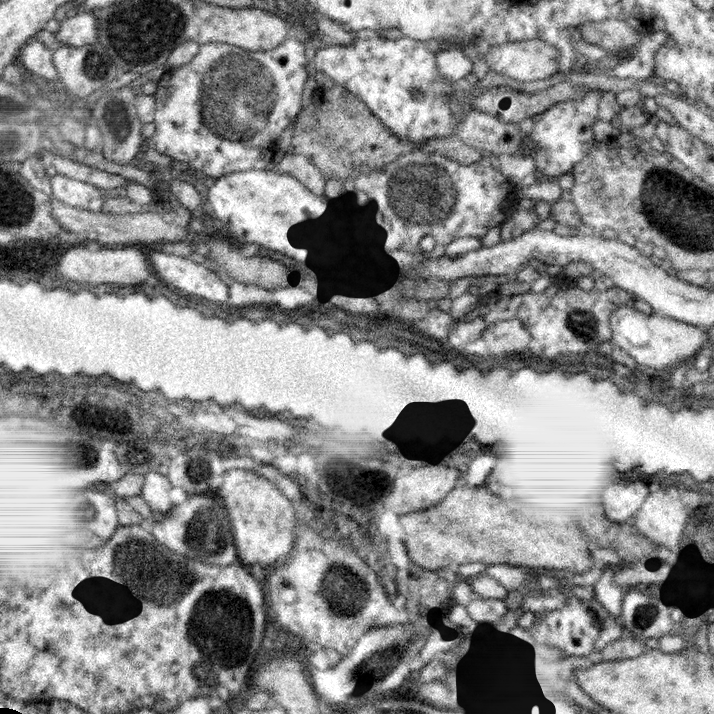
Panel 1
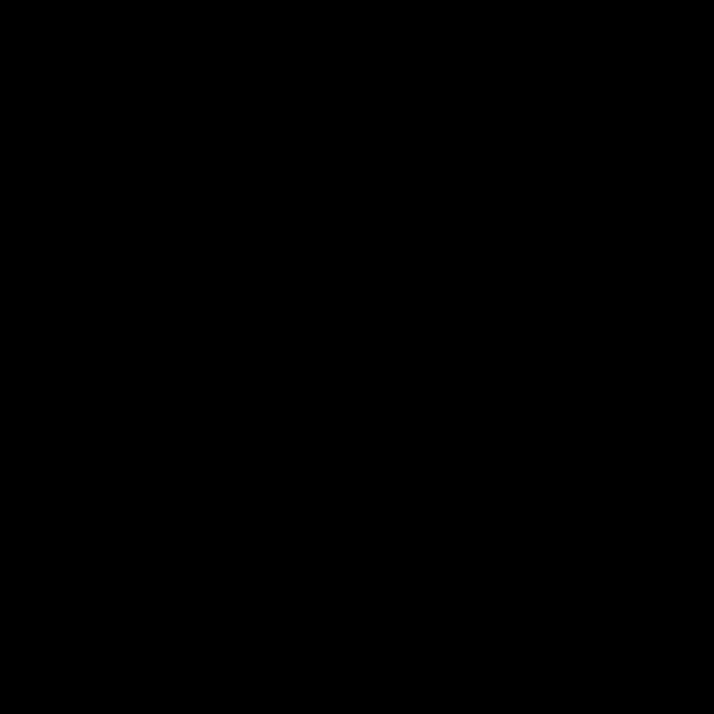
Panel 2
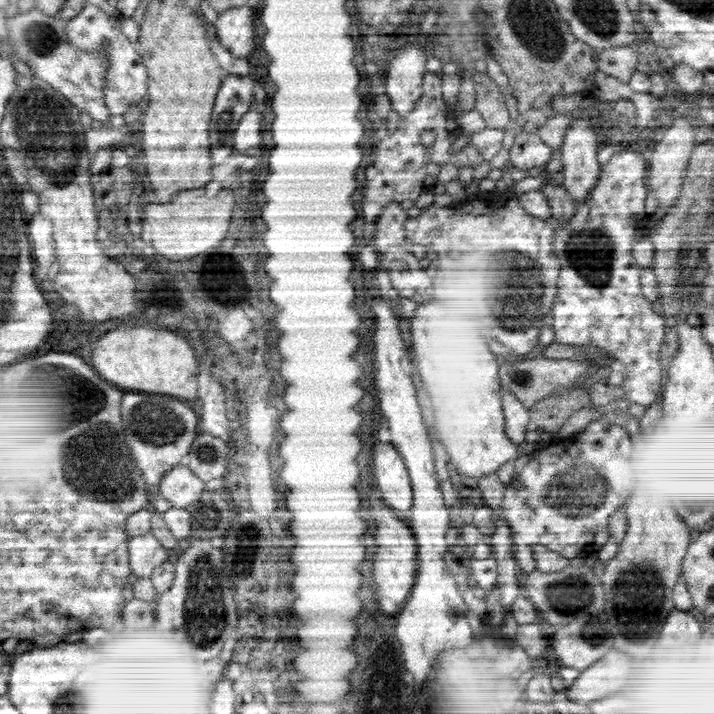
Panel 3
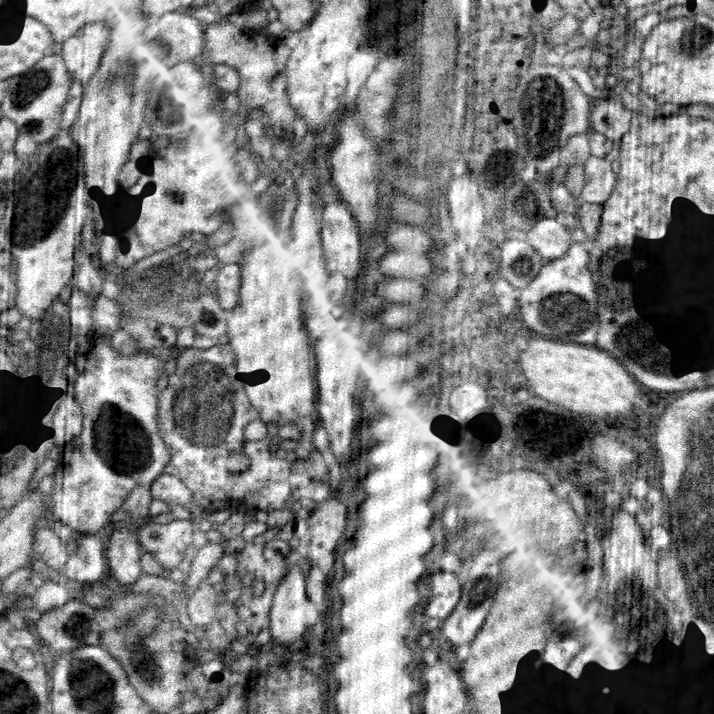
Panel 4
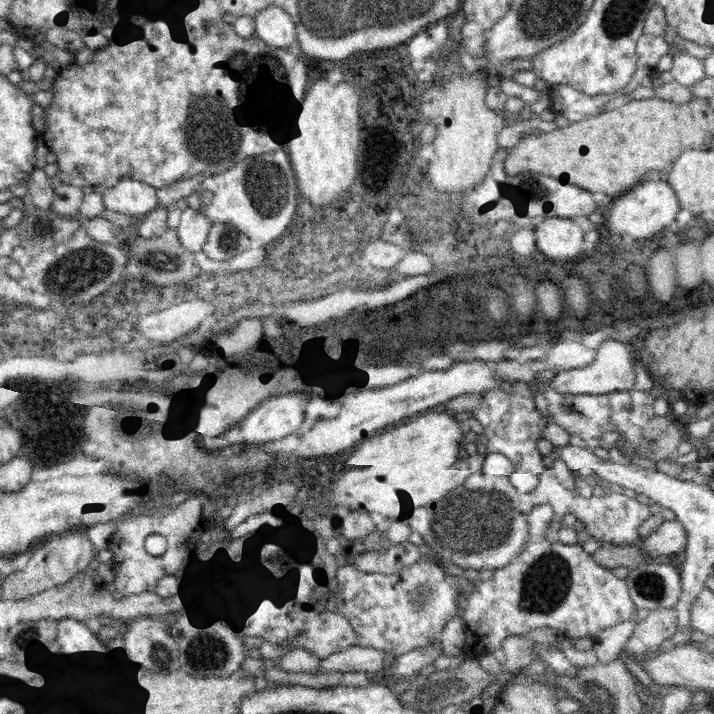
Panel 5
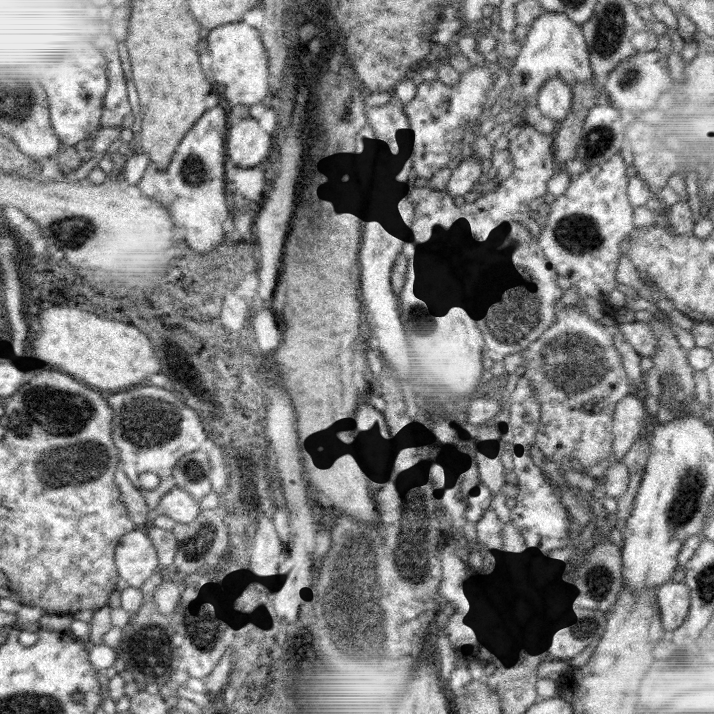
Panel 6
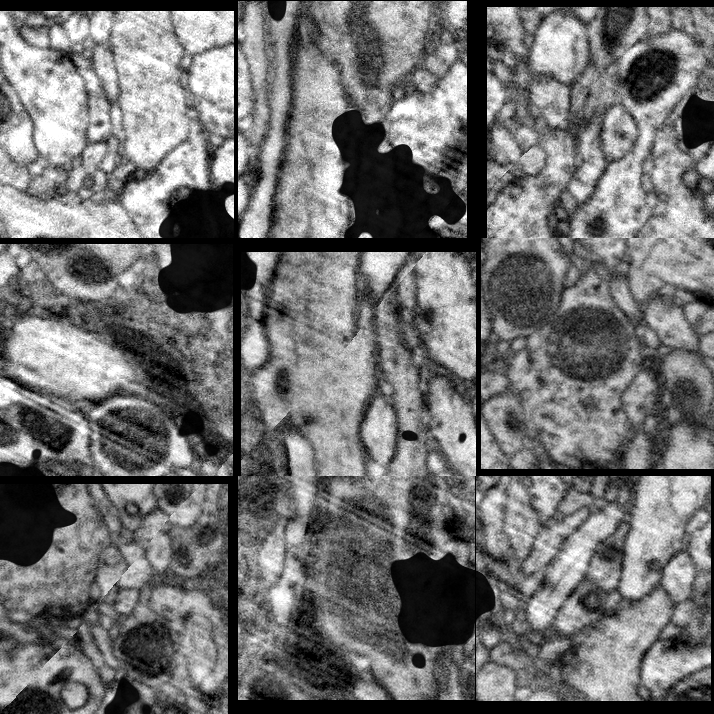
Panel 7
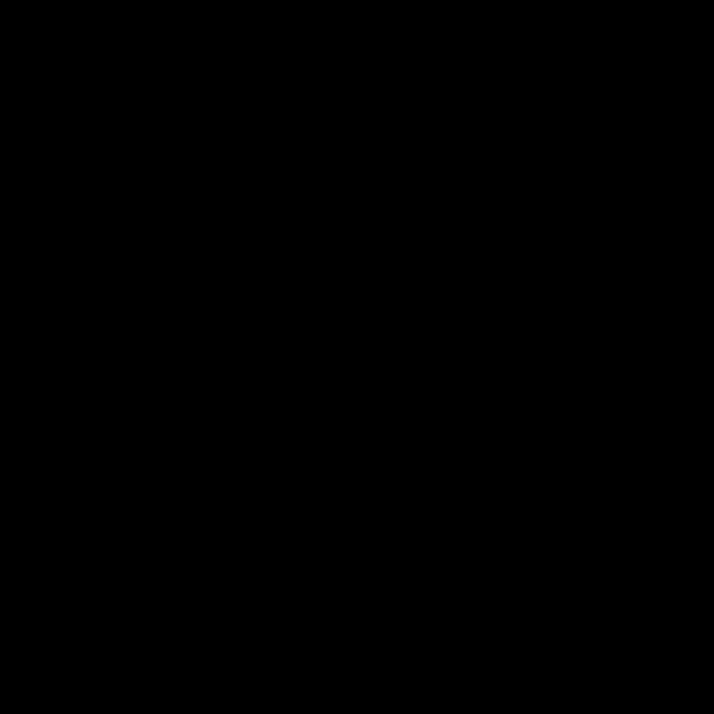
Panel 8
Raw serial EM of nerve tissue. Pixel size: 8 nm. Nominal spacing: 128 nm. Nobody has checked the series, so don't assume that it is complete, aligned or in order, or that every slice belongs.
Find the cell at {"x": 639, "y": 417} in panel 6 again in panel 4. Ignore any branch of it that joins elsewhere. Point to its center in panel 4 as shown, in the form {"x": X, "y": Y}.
{"x": 111, "y": 114}

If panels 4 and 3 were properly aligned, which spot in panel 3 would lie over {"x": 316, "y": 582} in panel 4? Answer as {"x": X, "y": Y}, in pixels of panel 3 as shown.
{"x": 379, "y": 133}

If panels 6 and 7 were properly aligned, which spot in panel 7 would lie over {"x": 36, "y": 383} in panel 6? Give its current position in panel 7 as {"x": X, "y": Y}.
{"x": 22, "y": 398}

